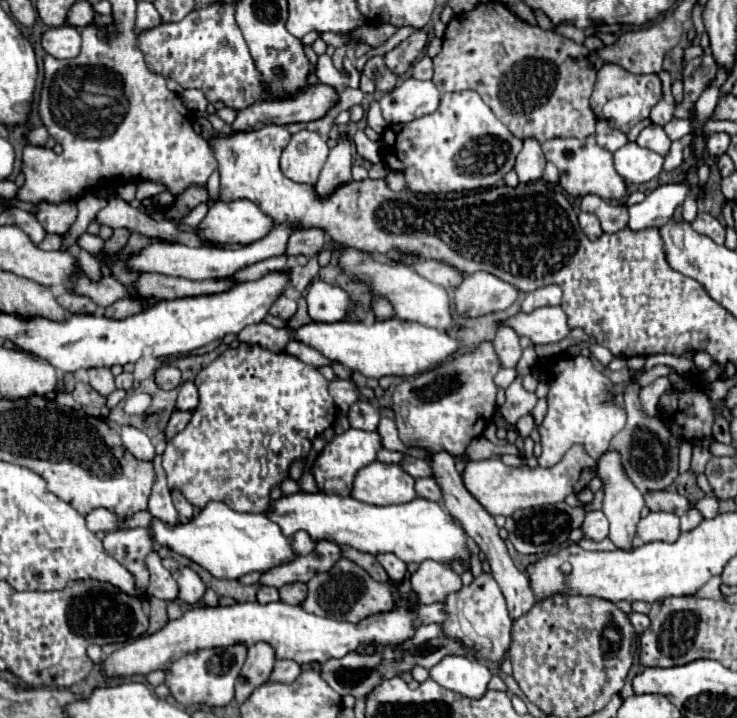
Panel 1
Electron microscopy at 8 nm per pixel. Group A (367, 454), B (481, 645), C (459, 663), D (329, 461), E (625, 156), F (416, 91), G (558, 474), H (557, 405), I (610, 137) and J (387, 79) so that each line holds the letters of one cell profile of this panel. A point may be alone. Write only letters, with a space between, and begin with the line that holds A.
A D
B
C
E
F
G
H
I
J

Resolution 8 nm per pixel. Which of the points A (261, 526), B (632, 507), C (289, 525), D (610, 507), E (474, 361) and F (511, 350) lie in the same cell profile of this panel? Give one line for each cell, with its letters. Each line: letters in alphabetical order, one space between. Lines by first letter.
A
B D
C
E
F

